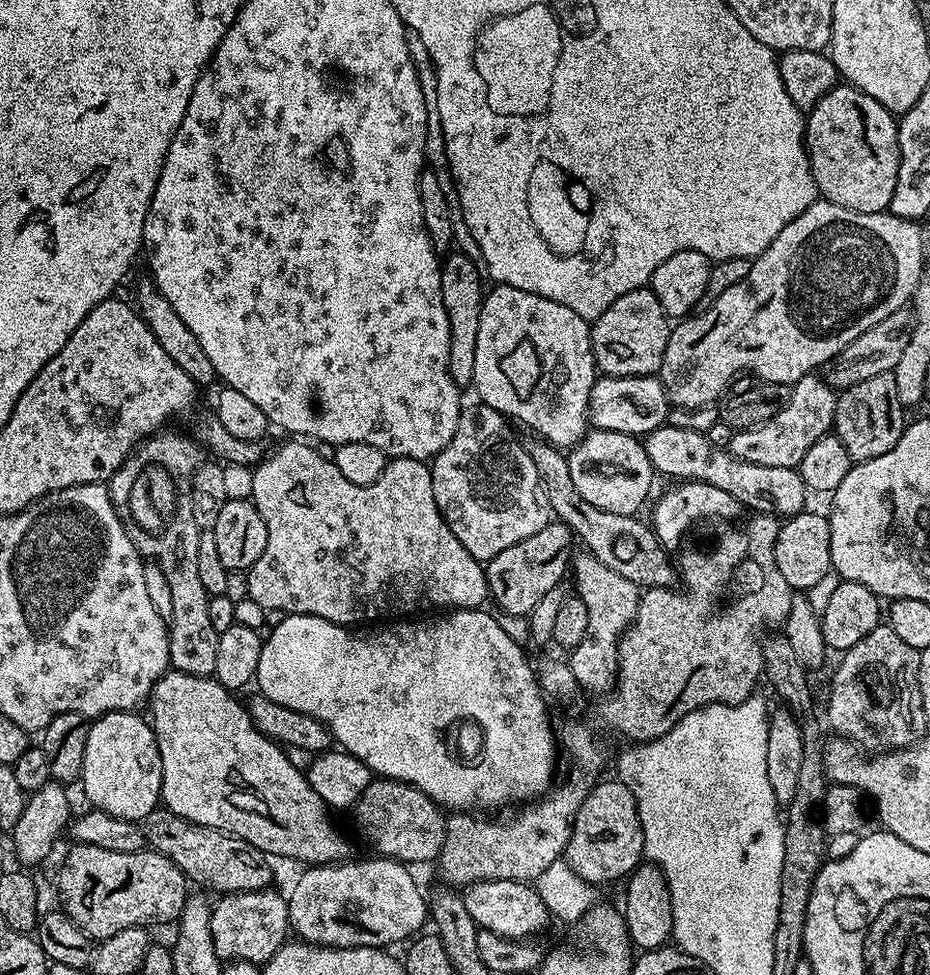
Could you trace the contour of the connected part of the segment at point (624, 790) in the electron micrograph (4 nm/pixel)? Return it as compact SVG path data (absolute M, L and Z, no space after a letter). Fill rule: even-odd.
M619 778L601 779L592 787L572 823L570 842L566 846L563 859L568 861L574 874L578 874L586 883L593 886L608 884L611 880L623 881L640 867L645 859L642 822L634 794L630 794L630 790Z

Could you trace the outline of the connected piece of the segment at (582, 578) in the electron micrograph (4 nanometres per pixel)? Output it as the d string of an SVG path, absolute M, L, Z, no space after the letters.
M589 552L575 553L573 559L580 560L580 576L572 576L572 584L576 587L575 593L587 602L590 619L585 637L578 646L571 649L568 661L571 673L583 691L606 694L615 687L620 658L620 637L636 617L642 589L614 570L610 570L608 566L604 566Z

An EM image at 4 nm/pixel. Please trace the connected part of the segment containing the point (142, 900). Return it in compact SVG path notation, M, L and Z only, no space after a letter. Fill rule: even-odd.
M78 843L71 847L60 868L62 910L93 941L110 938L123 928L147 925L147 920L172 920L183 913L189 885L180 868L161 852L119 852Z

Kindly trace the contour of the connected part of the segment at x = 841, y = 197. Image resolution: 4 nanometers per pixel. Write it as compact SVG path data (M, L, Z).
M847 82L837 83L807 113L804 146L808 149L817 193L823 199L855 212L887 209L898 182L898 120L870 94Z

